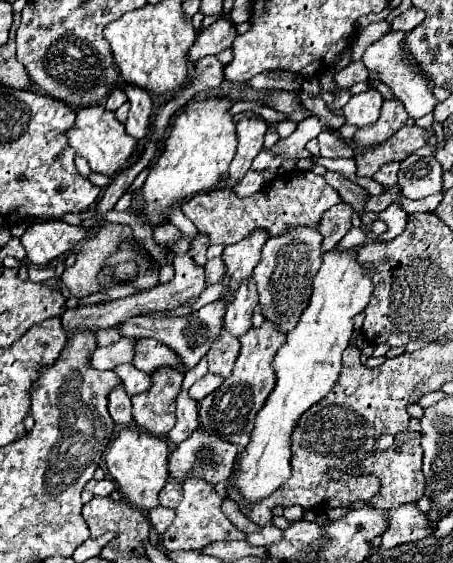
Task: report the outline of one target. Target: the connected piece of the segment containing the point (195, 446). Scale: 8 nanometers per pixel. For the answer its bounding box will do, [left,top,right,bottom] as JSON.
[168,428,238,484]

